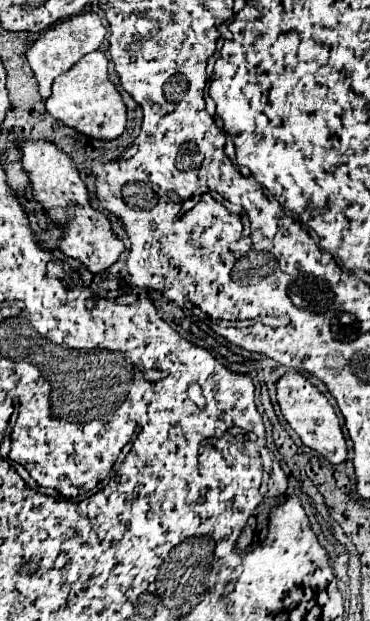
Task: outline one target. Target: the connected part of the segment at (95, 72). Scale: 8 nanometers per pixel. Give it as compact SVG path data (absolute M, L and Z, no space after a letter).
M96 50L86 54L66 74L58 76L52 84L52 96L46 100L46 110L56 120L90 138L118 138L126 126L126 106L120 98L120 92L108 78L108 58L104 52Z

